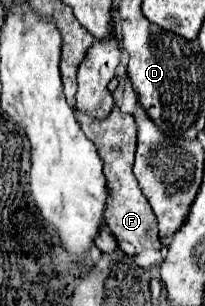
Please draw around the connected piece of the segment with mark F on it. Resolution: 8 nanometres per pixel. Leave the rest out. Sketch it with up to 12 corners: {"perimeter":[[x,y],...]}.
{"perimeter":[[114,104],[76,110],[112,200],[108,230],[134,252],[160,250],[158,222],[134,174],[136,122]]}

